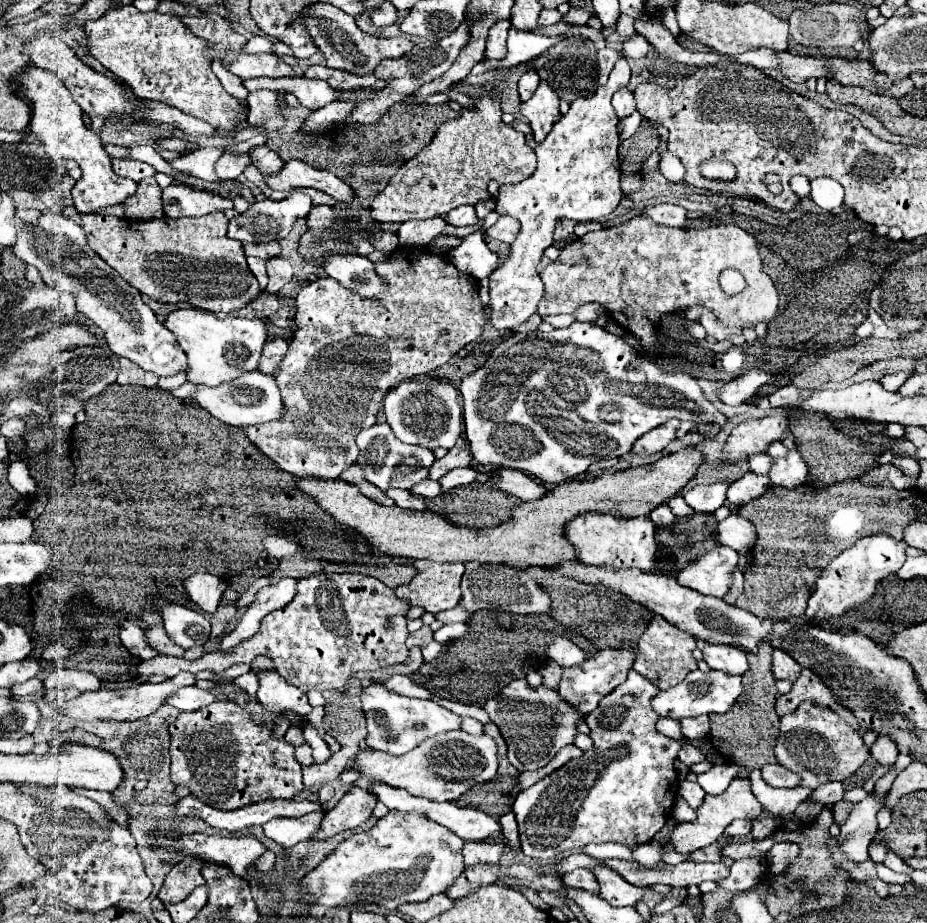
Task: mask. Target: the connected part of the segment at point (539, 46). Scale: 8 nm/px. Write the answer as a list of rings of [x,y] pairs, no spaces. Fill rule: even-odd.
[[[517,28],[509,30],[509,38],[507,38],[507,56],[501,62],[491,64],[489,60],[483,60],[479,64],[475,64],[475,68],[471,70],[471,74],[481,74],[489,68],[509,68],[527,60],[537,58],[543,50],[555,46],[557,42],[561,42],[563,36],[539,36],[533,32],[519,32]]]

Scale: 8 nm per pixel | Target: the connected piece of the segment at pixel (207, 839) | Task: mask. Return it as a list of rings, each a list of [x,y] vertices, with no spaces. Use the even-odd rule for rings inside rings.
[[[187,834],[175,844],[175,850],[183,854],[195,854],[197,858],[207,856],[217,864],[235,868],[235,874],[245,876],[247,870],[267,852],[267,846],[255,836],[209,836],[209,834]]]

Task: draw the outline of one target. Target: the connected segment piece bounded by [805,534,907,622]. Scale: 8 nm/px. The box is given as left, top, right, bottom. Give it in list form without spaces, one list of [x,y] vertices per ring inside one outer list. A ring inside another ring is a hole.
[[[875,534],[875,536],[867,536],[867,538],[857,540],[855,546],[851,546],[849,550],[845,550],[837,558],[833,558],[829,562],[829,566],[821,572],[821,576],[815,584],[815,590],[809,598],[809,606],[807,606],[805,616],[809,620],[821,622],[831,616],[841,616],[849,608],[865,602],[869,596],[873,596],[875,586],[881,578],[897,572],[903,566],[905,558],[907,558],[905,550],[907,550],[905,540],[895,540],[887,534]]]

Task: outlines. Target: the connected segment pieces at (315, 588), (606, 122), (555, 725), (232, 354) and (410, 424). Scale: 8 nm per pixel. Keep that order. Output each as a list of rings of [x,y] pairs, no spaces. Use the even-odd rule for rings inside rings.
[[[311,574],[307,578],[297,580],[297,594],[295,598],[281,610],[275,610],[267,614],[261,620],[259,632],[237,644],[231,652],[209,652],[203,654],[197,660],[185,660],[185,658],[175,658],[175,656],[155,656],[149,660],[143,660],[137,664],[137,674],[139,682],[149,682],[151,676],[161,674],[167,678],[177,676],[179,672],[203,672],[203,670],[213,670],[213,672],[223,672],[233,664],[251,664],[257,656],[265,654],[275,662],[275,670],[293,686],[297,686],[301,692],[309,690],[329,690],[329,688],[345,688],[351,676],[359,670],[381,670],[391,664],[405,662],[409,656],[409,650],[405,646],[405,638],[409,634],[407,630],[407,612],[411,610],[411,604],[407,600],[399,598],[393,588],[387,588],[383,582],[371,576],[363,574]]]
[[[619,56],[613,72],[609,74],[609,80],[605,86],[601,86],[593,96],[589,98],[577,98],[569,112],[563,114],[547,134],[547,138],[539,144],[533,142],[531,148],[537,154],[537,170],[533,176],[519,184],[505,184],[499,188],[497,196],[493,196],[495,210],[501,210],[501,214],[513,216],[521,222],[521,232],[517,240],[511,244],[509,258],[505,260],[503,266],[499,266],[491,276],[489,276],[489,296],[491,296],[491,324],[495,328],[513,328],[523,324],[531,314],[537,310],[537,302],[543,296],[543,282],[537,274],[537,262],[543,256],[543,250],[551,246],[551,234],[553,234],[553,224],[559,218],[571,218],[577,222],[591,222],[591,220],[601,220],[603,216],[611,214],[623,196],[619,194],[619,158],[617,158],[617,148],[619,148],[619,132],[617,124],[619,118],[615,116],[615,108],[611,104],[611,96],[619,86],[629,84],[629,64],[625,56]]]
[[[525,678],[509,682],[495,698],[485,702],[483,710],[501,730],[501,736],[505,738],[509,748],[509,762],[519,772],[545,766],[559,752],[559,748],[573,744],[573,738],[577,734],[575,724],[583,718],[569,704],[563,704],[563,700],[559,700],[557,690],[549,690],[545,686],[531,688]]]
[[[183,308],[167,316],[165,326],[177,336],[179,346],[187,354],[187,380],[215,388],[221,382],[235,380],[245,372],[259,368],[263,344],[267,342],[267,324],[259,318],[241,318],[233,314],[211,314],[207,310]]]
[[[405,380],[385,396],[383,412],[387,416],[387,424],[399,440],[429,450],[435,450],[437,446],[449,450],[463,432],[463,416],[461,406],[457,404],[457,390],[449,380]]]

